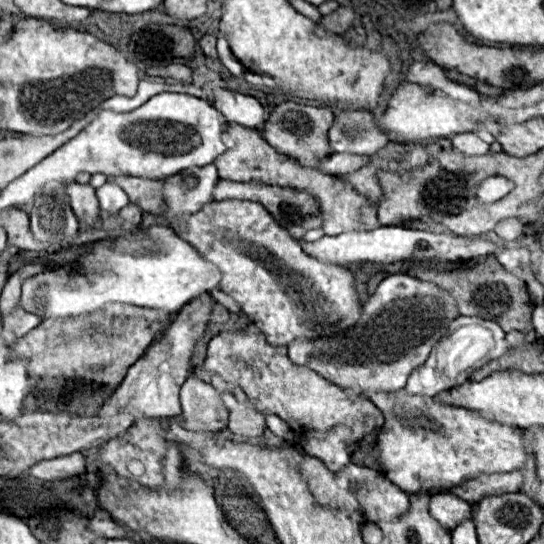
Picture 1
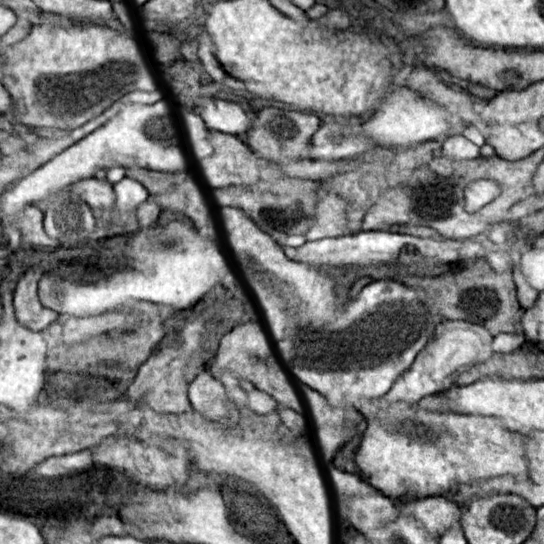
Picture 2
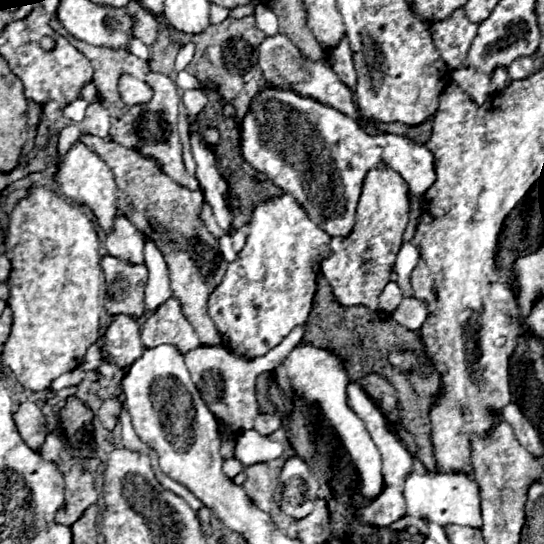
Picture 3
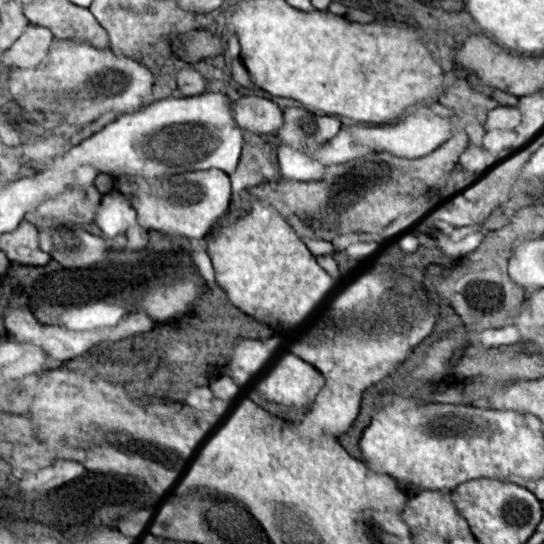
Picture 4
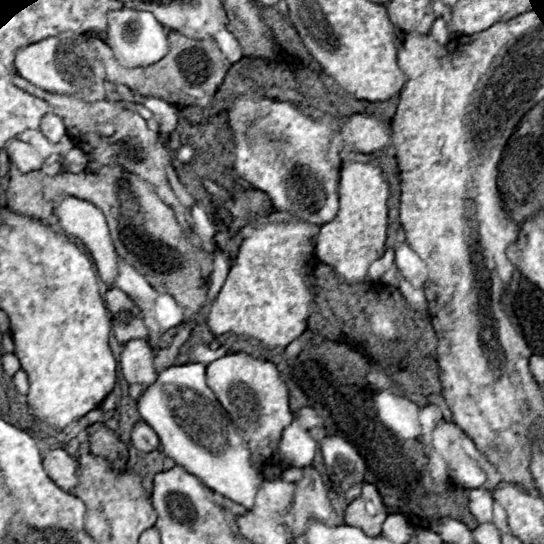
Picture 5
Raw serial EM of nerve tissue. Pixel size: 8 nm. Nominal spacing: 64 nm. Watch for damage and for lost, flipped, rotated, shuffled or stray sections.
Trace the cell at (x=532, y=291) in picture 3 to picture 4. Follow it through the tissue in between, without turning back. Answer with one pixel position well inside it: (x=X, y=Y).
(x=187, y=529)

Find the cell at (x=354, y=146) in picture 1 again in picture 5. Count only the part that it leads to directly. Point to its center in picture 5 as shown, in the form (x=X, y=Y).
(x=136, y=286)

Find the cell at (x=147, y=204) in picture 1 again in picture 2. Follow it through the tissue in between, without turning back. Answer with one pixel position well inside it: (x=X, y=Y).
(x=157, y=184)

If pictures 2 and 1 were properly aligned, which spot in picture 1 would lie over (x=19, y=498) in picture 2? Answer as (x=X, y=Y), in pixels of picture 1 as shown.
(x=12, y=500)

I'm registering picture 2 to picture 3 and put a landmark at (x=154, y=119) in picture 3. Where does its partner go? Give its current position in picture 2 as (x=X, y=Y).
(x=442, y=206)

